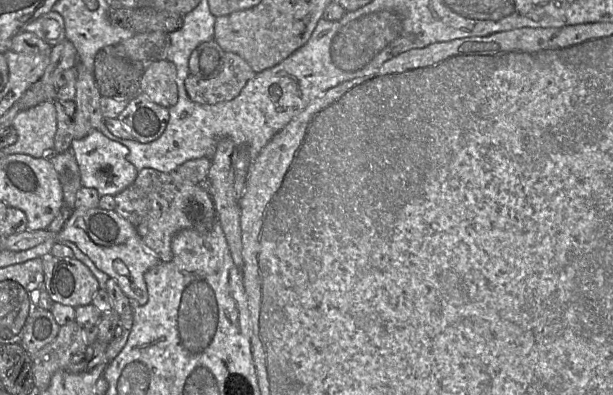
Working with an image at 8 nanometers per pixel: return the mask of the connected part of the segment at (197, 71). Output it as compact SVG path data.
M213 40L198 45L189 57L189 73L200 79L216 76L223 66L225 51Z

